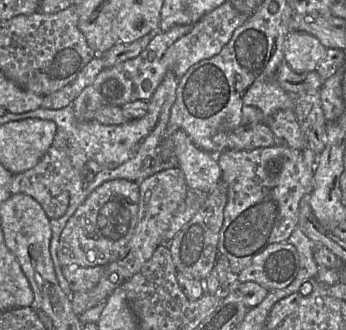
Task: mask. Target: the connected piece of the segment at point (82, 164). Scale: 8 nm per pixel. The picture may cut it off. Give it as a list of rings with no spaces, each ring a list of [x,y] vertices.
[[[172,71],[167,72],[163,81],[149,100],[147,114],[143,118],[129,120],[120,125],[105,125],[97,120],[80,121],[75,117],[72,105],[61,109],[45,109],[40,107],[33,111],[16,114],[16,121],[24,119],[51,120],[56,124],[57,130],[63,130],[67,136],[67,155],[73,170],[73,176],[69,183],[70,199],[66,213],[58,219],[50,219],[52,236],[49,247],[56,278],[66,296],[71,297],[72,292],[62,274],[57,256],[57,247],[60,235],[67,221],[77,208],[97,187],[106,181],[114,179],[137,181],[141,176],[142,163],[146,157],[152,157],[152,164],[147,170],[150,176],[159,171],[177,166],[175,157],[174,162],[170,163],[166,163],[161,159],[158,153],[158,146],[165,134],[171,107],[176,100],[179,81],[180,78]]]

